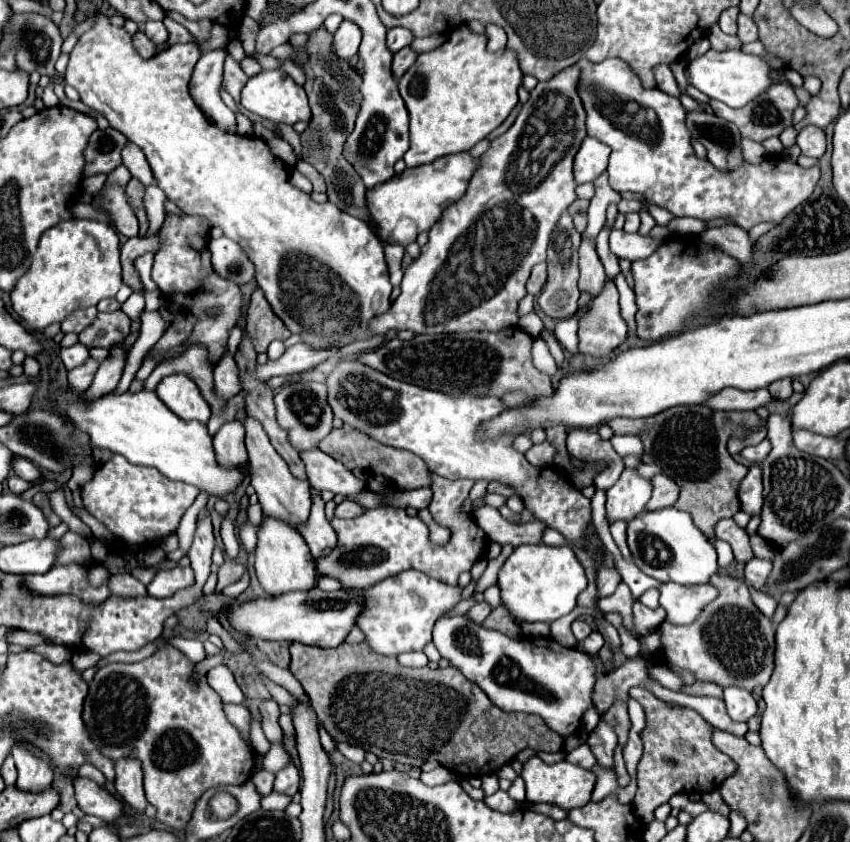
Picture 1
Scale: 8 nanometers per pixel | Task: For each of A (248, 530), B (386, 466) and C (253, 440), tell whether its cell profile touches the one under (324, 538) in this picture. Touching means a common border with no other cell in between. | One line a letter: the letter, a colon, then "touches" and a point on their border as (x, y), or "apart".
A: apart
B: apart
C: touches (309, 509)

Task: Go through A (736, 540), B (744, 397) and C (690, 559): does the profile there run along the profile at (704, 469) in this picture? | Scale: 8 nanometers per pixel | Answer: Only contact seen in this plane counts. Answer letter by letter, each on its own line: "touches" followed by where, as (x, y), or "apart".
A: touches (716, 522)
B: touches (727, 410)
C: touches (691, 520)

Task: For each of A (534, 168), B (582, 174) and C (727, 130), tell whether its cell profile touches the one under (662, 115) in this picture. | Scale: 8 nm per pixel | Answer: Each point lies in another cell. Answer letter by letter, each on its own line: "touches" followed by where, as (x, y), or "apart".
A: touches (580, 101)
B: touches (604, 144)
C: touches (723, 170)

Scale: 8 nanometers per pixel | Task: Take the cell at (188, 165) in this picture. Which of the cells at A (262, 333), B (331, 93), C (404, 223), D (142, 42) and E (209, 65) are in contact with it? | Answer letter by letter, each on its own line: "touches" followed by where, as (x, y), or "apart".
A: touches (274, 311)
B: touches (352, 215)
C: touches (379, 238)
D: touches (138, 51)
E: touches (198, 106)

